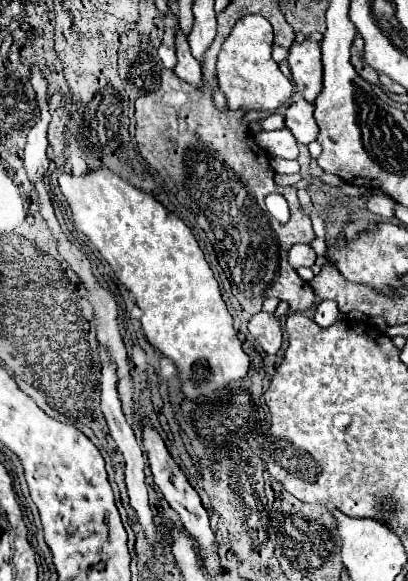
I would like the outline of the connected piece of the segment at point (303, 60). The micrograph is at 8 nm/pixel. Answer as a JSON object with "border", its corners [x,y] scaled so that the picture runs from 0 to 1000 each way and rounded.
{"border":[[[757,67],[743,74],[723,74],[708,84],[703,108],[708,108],[728,160],[748,174],[767,177],[792,150],[792,112],[787,112],[782,74],[757,71]]]}

